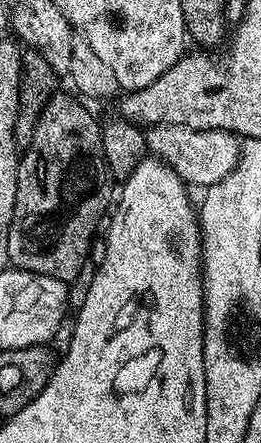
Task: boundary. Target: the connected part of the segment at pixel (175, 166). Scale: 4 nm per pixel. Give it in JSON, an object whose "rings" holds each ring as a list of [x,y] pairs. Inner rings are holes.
{"rings":[[[152,125],[145,130],[147,150],[164,162],[187,186],[220,183],[238,165],[242,153],[239,138],[219,129],[189,129],[183,125]]]}

